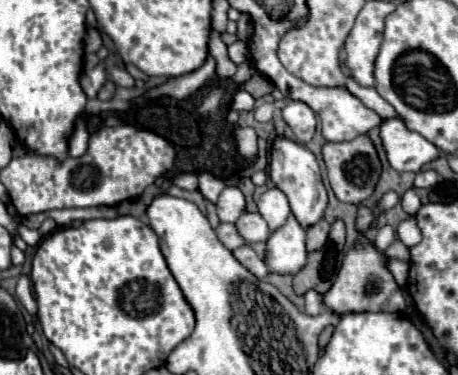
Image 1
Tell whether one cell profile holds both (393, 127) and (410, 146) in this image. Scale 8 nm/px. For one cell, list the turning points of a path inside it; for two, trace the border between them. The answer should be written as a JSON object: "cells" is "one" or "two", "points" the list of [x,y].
{"cells":"one","points":[[400,135]]}

